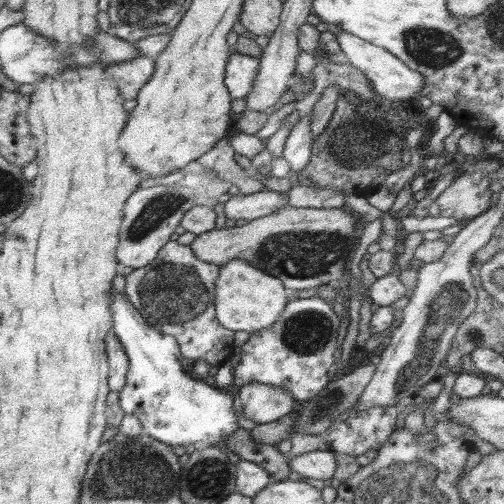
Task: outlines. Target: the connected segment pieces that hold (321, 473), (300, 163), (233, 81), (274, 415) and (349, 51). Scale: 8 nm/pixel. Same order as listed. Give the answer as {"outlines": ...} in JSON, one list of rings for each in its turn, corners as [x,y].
{"outlines":[[[[315,450],[307,454],[296,456],[288,460],[289,469],[298,472],[303,477],[315,478],[318,480],[328,480],[334,476],[338,464],[336,456],[332,452]]],[[[310,115],[302,116],[298,122],[291,128],[290,134],[284,144],[283,158],[290,164],[291,172],[300,175],[308,162],[310,162],[311,146],[313,138],[311,137]]],[[[231,54],[225,68],[225,85],[231,100],[244,98],[250,90],[259,71],[259,60],[246,54]]],[[[250,382],[235,388],[235,391],[237,404],[243,409],[245,417],[258,425],[281,419],[298,406],[294,396],[290,396],[282,388],[274,388],[268,384]]],[[[342,30],[335,36],[340,45],[340,50],[342,50],[341,59],[350,63],[352,67],[363,74],[369,80],[374,92],[384,96],[384,100],[408,101],[410,98],[420,98],[418,94],[426,84],[424,75],[406,66],[402,60],[386,49],[374,46],[374,44],[370,44],[370,42],[350,34],[350,32]]]]}

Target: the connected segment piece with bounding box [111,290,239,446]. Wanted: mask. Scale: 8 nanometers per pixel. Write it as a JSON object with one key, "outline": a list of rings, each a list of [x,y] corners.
{"outline":[[[112,290],[111,312],[114,322],[112,332],[124,345],[126,355],[130,359],[126,386],[119,392],[120,408],[124,410],[125,414],[138,418],[148,436],[170,446],[186,446],[187,444],[215,446],[220,441],[226,442],[224,437],[234,433],[239,427],[236,399],[233,397],[232,390],[213,387],[192,374],[184,372],[180,364],[182,354],[176,338],[150,327],[132,307],[130,300],[122,294],[118,294],[116,290]]]}

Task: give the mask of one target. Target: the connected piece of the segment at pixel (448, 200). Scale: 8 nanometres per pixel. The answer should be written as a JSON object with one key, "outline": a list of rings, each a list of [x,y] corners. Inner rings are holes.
{"outline":[[[482,171],[464,174],[454,180],[435,200],[442,217],[453,217],[459,222],[481,216],[488,210],[488,178]]]}

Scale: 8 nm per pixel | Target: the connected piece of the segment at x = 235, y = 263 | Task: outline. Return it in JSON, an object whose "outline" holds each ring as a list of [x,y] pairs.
{"outline":[[[230,260],[220,267],[216,280],[215,312],[218,323],[234,332],[258,332],[270,329],[282,315],[289,302],[289,290],[276,276],[262,272],[260,268],[244,260]]]}

